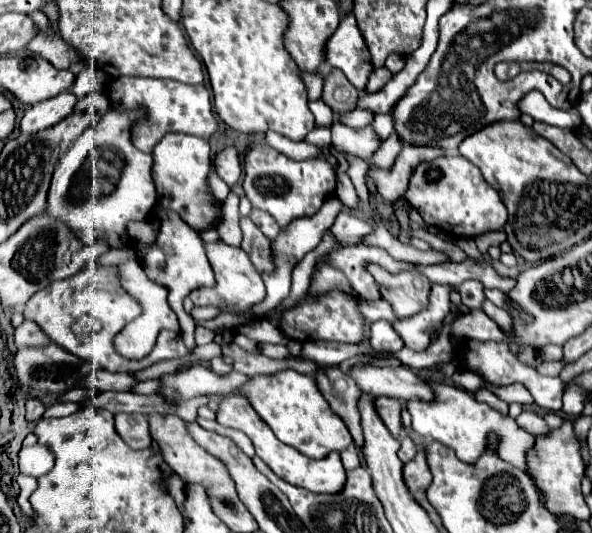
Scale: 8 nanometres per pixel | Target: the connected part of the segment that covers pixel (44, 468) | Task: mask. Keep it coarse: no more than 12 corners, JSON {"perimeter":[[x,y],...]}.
{"perimeter":[[22,447],[20,473],[40,477],[54,463],[50,447]]}

